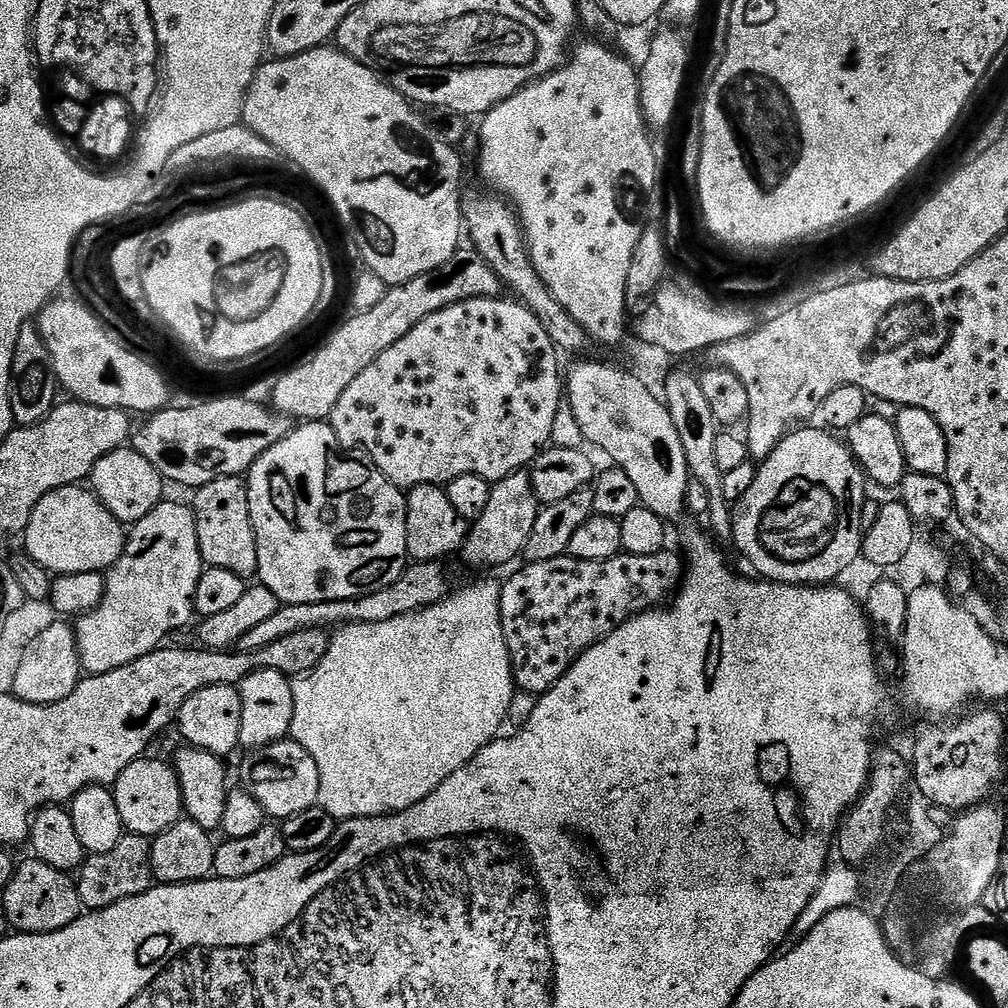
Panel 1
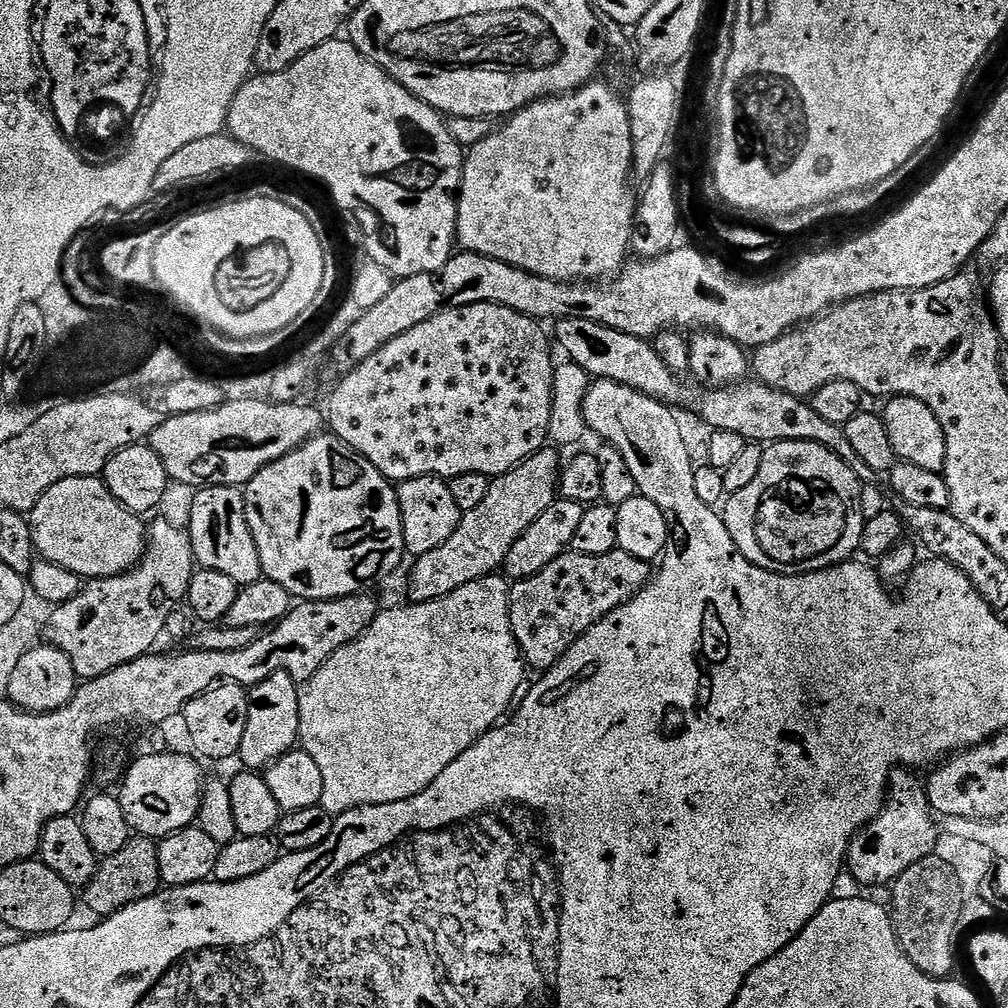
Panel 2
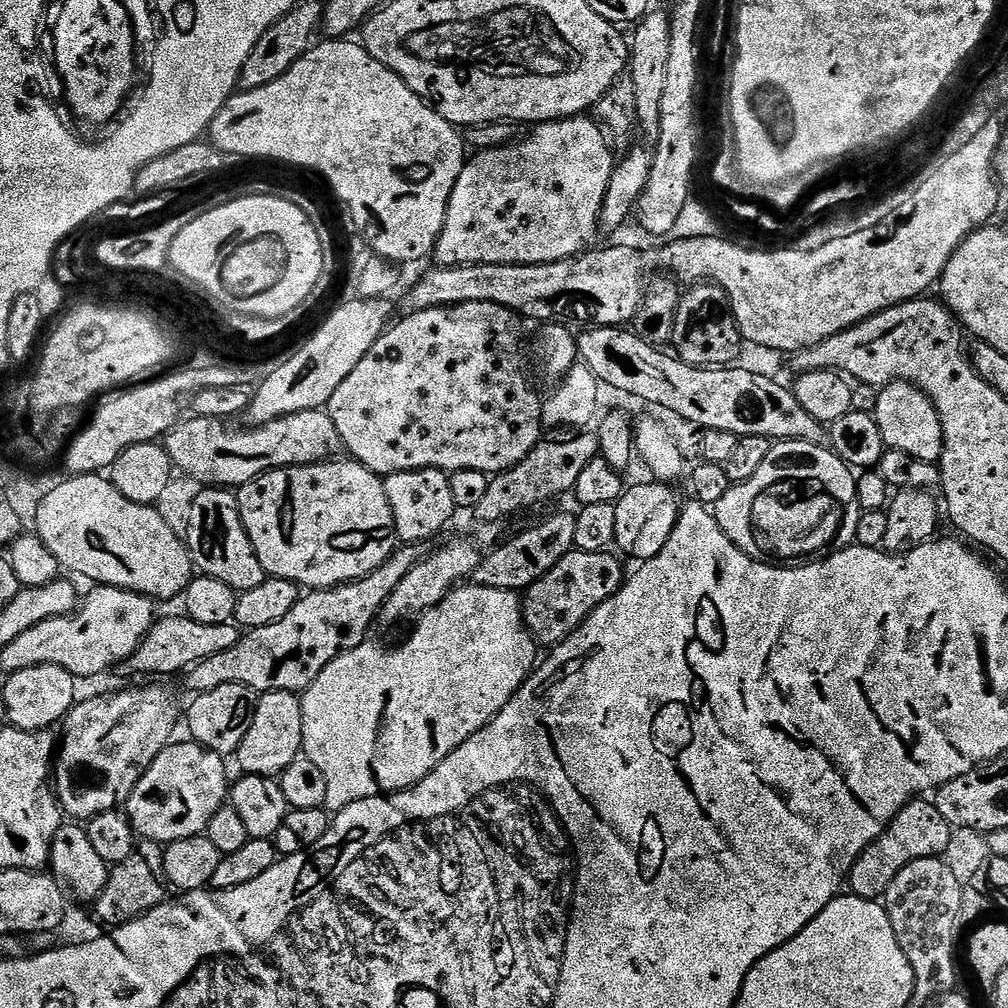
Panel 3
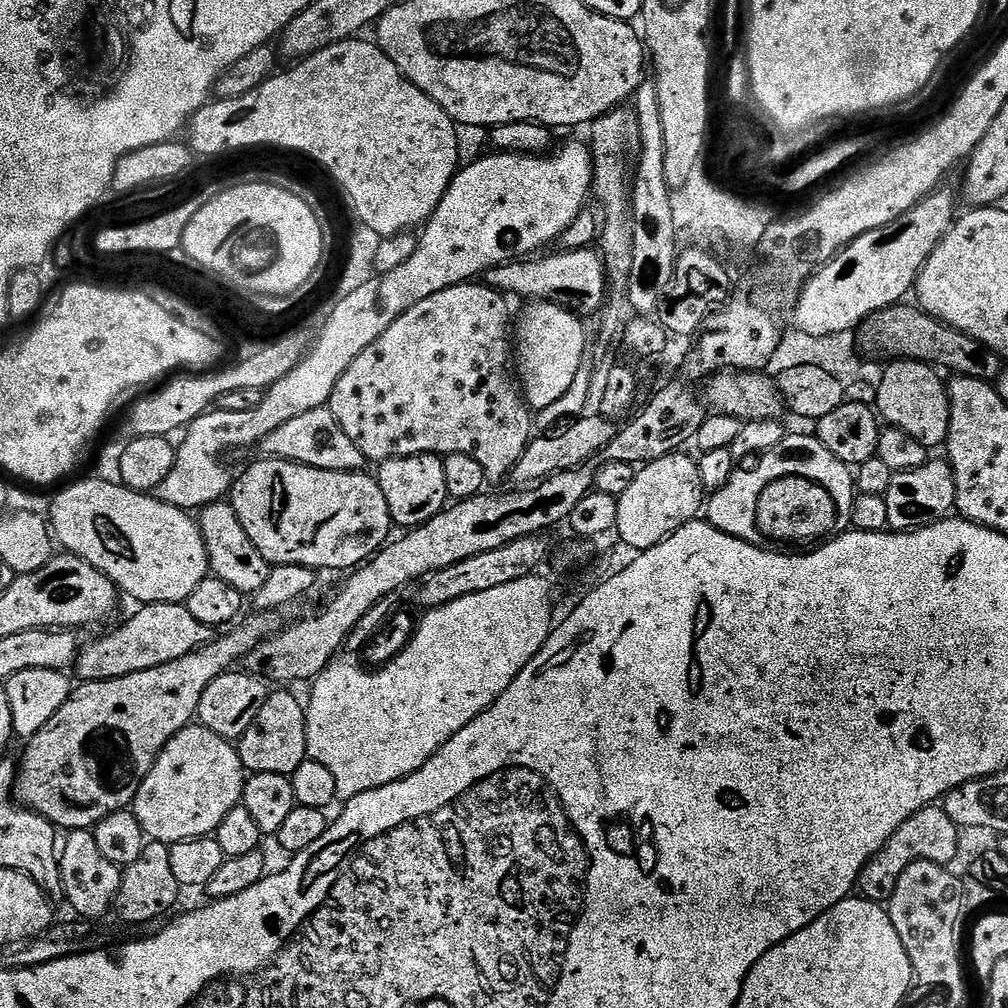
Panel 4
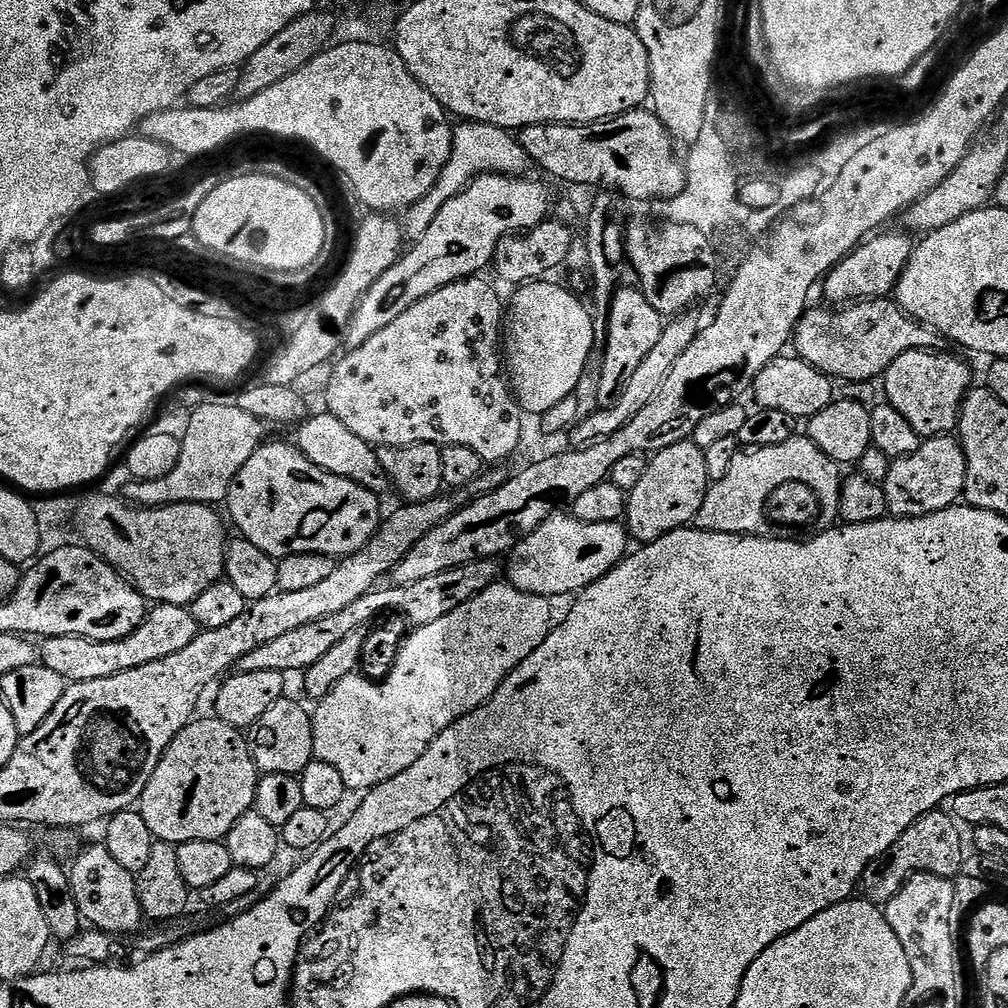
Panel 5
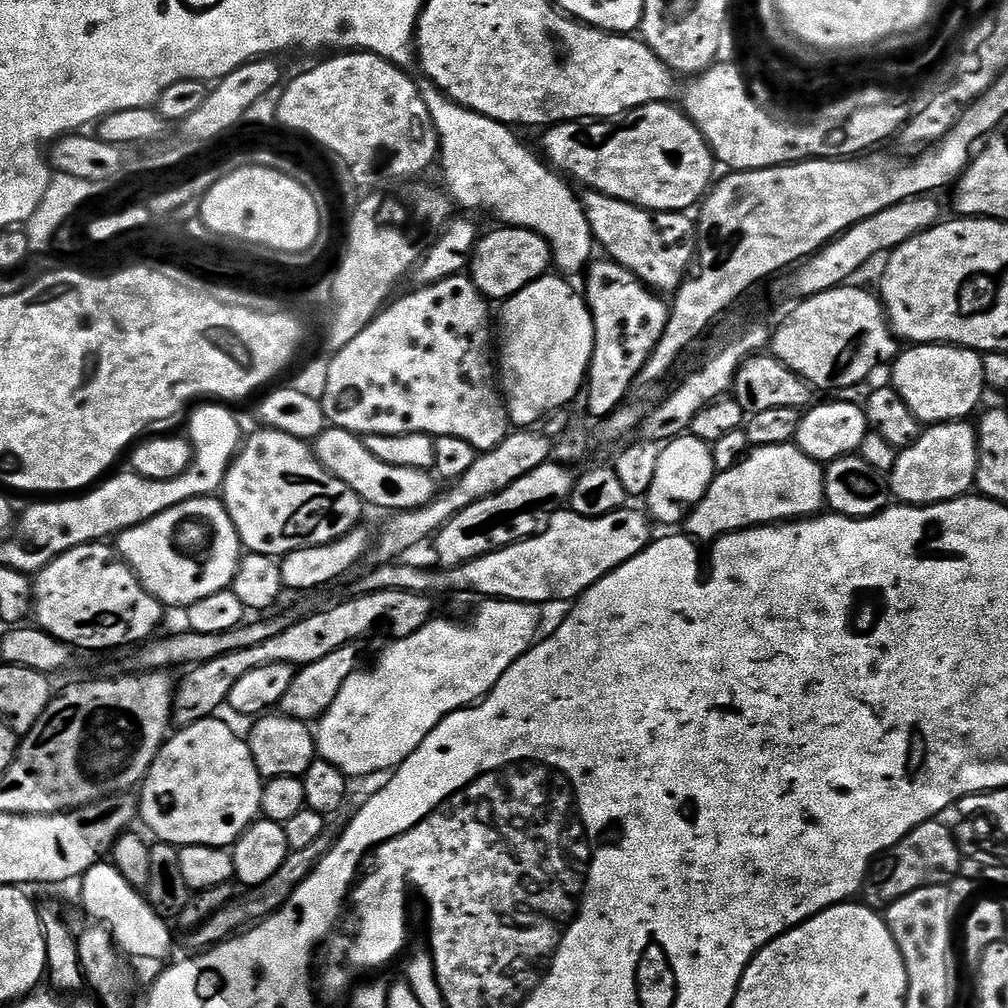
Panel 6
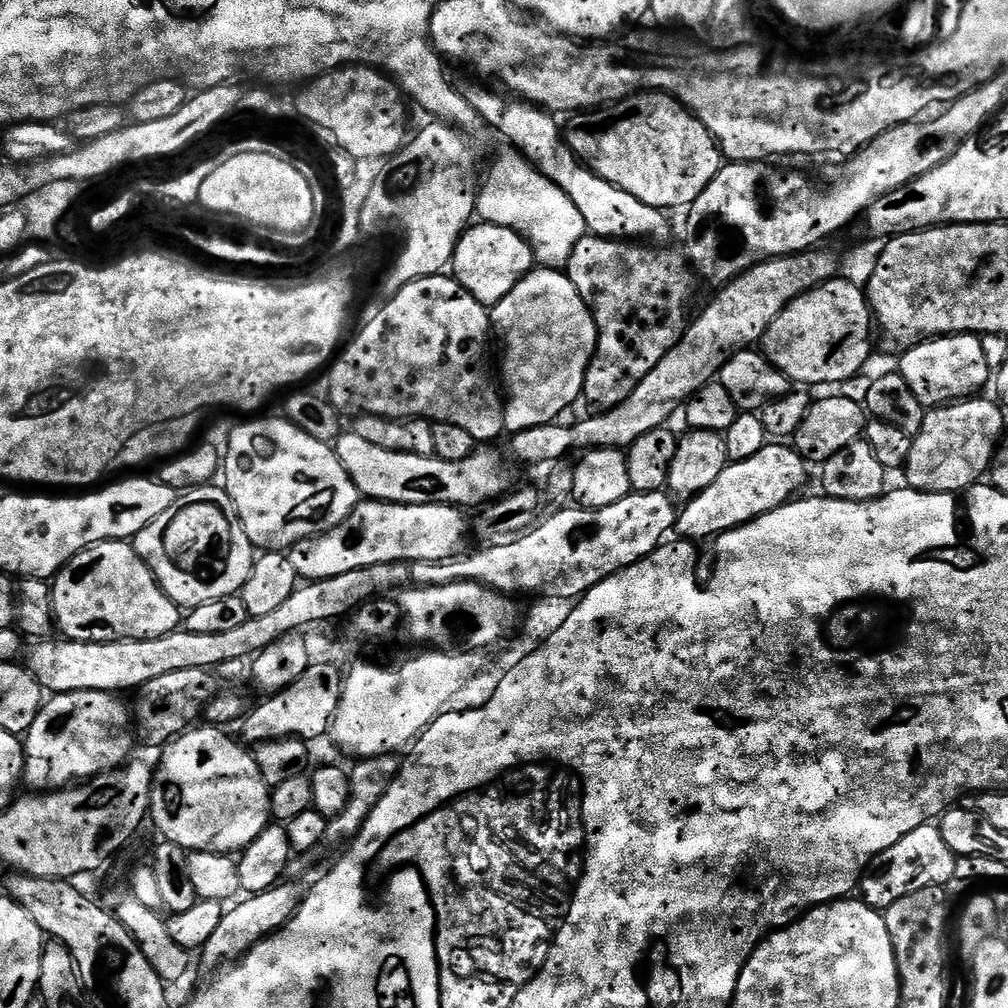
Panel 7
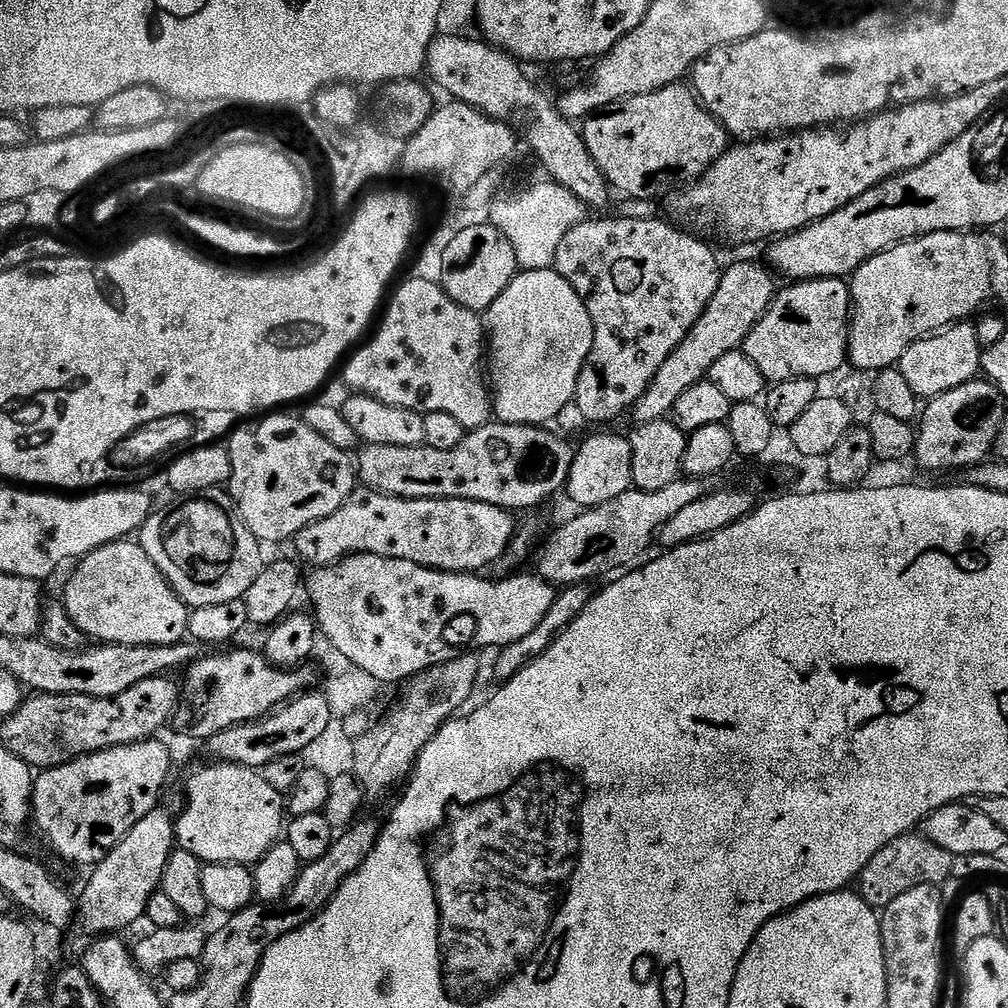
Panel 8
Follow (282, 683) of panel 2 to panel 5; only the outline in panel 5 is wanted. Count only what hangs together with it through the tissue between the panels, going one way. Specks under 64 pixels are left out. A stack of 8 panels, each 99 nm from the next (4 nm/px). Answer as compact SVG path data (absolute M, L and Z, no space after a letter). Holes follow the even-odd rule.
M285 698L274 702L258 722L247 729L246 739L256 771L260 774L286 774L299 777L302 770L314 758L313 713L308 712L296 700Z

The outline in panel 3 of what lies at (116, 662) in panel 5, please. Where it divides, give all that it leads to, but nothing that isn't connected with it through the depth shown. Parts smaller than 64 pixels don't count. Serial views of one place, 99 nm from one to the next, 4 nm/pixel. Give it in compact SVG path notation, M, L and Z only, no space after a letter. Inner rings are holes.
M186 614L180 616L161 615L149 628L132 655L123 661L122 668L128 672L137 672L140 678L164 678L175 672L183 673L206 658L214 658L214 654L223 654L230 650L241 638L242 632L235 623L206 626L202 622L194 622Z

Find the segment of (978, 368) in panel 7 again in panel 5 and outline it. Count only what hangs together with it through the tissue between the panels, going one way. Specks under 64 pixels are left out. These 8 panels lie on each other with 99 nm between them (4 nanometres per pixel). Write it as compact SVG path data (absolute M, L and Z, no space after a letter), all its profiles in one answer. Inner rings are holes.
M929 350L926 352L907 352L902 358L894 358L882 377L884 383L883 399L914 426L914 430L922 438L946 436L957 431L960 422L960 406L964 403L972 384L972 372L956 356L947 356L944 350Z

